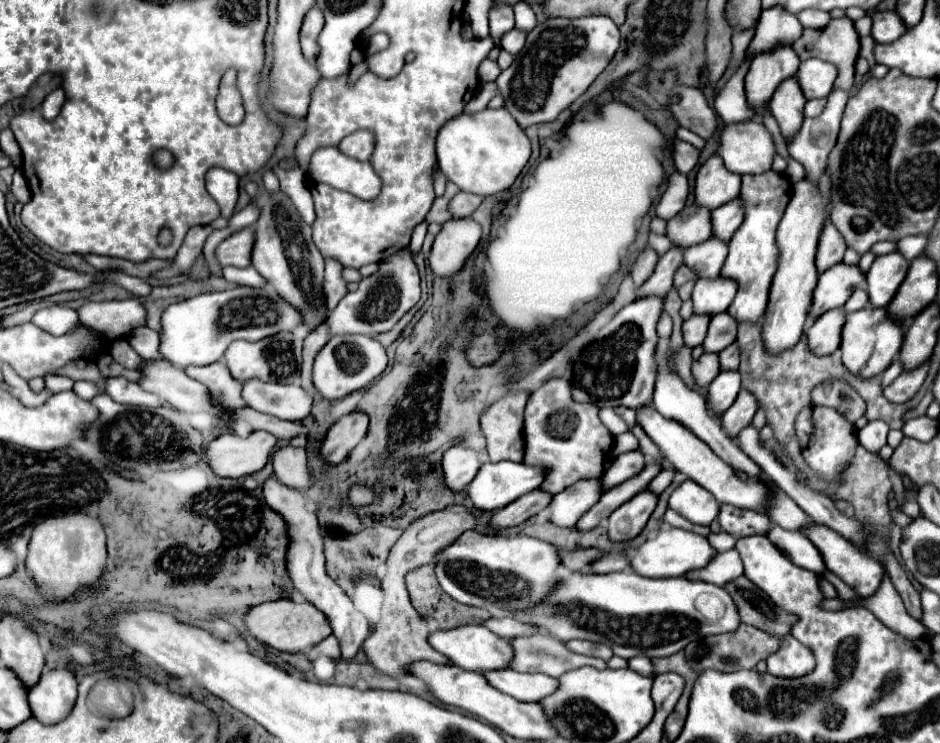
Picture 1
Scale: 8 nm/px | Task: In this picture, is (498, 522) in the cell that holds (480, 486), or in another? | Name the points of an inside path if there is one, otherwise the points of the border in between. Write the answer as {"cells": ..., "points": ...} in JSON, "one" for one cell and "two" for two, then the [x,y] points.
{"cells":"two","points":[[493,513],[493,511],[508,506],[508,504],[517,500],[520,496],[539,489]]}

